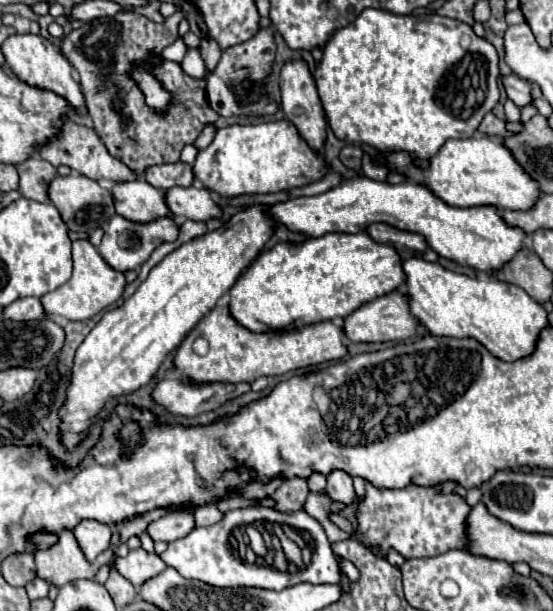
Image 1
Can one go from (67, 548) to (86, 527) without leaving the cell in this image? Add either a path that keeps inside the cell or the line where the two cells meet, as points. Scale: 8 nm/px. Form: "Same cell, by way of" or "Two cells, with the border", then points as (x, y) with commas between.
Two cells, with the border (72, 531), (78, 546), (80, 546), (80, 550), (84, 553), (85, 559), (88, 562), (94, 562), (101, 553), (110, 547), (112, 529)

